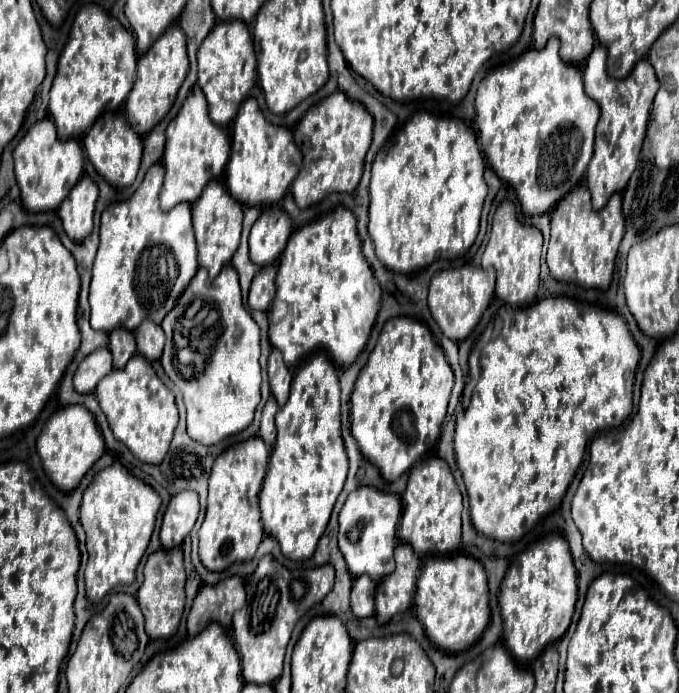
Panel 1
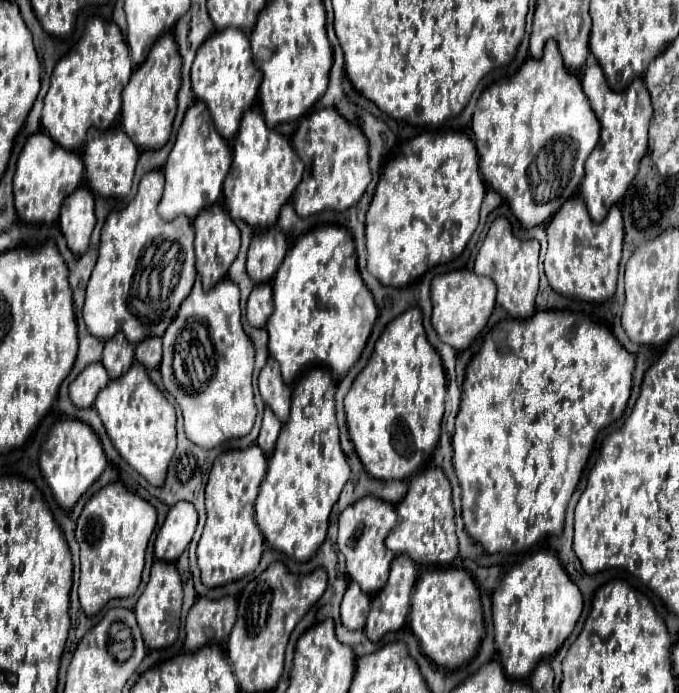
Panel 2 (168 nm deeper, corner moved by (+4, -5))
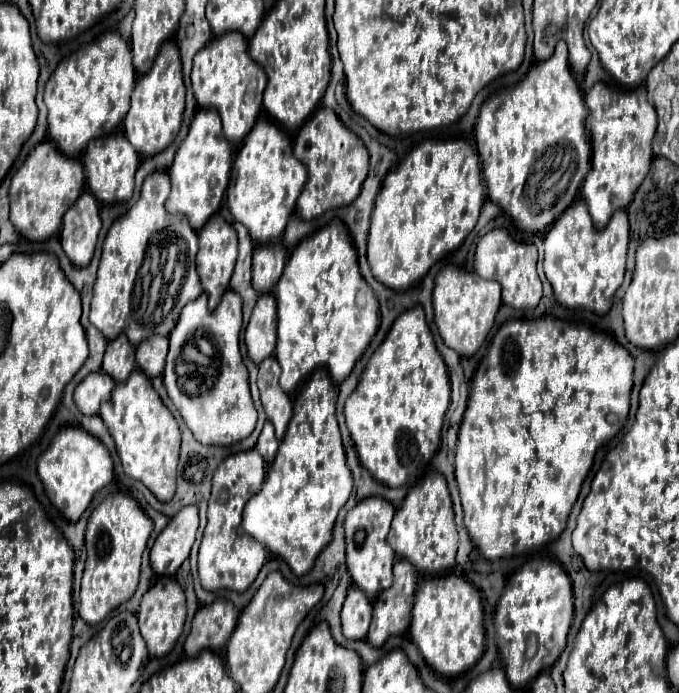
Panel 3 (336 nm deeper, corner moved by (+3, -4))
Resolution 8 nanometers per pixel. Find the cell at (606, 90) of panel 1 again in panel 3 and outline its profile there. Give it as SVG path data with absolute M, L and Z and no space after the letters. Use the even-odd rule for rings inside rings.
M597 83L587 95L585 105L589 109L587 115L587 129L591 133L593 157L591 157L591 171L583 183L583 197L589 205L593 223L597 229L603 229L611 215L619 209L625 209L639 183L643 183L651 161L651 139L657 127L657 113L647 99L647 89L619 89Z

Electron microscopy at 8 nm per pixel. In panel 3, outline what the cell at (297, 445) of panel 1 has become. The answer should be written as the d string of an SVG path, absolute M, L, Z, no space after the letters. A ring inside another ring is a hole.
M323 369L315 371L301 389L299 397L295 399L293 419L287 427L285 439L281 441L279 455L269 467L261 491L253 499L249 499L243 511L243 529L249 535L253 535L259 543L263 543L273 555L281 557L295 575L307 573L313 567L317 555L331 543L335 519L351 495L351 471L345 461L341 433L335 419L335 401L337 401L337 389L331 383L327 371Z

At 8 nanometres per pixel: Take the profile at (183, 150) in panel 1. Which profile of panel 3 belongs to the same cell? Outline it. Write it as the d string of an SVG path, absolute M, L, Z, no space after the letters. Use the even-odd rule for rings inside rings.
M197 111L189 133L185 141L181 143L175 161L169 169L171 175L171 195L167 199L167 211L169 213L181 213L189 219L191 227L199 231L207 219L217 213L227 183L229 183L229 171L231 171L233 155L231 145L223 137L223 125L217 111Z

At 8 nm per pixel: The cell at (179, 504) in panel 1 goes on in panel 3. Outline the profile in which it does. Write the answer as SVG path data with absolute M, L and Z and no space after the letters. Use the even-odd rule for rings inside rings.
M183 507L155 539L149 559L157 575L175 575L183 561L189 557L199 527L199 509Z

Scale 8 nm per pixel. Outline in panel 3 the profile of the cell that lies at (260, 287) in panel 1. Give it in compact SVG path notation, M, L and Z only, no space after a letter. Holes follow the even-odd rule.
M261 295L257 299L257 305L253 309L253 315L251 315L251 319L247 323L247 329L245 329L245 345L247 345L249 359L255 365L259 365L265 357L273 355L275 343L277 343L277 303L275 303L275 297L273 295Z

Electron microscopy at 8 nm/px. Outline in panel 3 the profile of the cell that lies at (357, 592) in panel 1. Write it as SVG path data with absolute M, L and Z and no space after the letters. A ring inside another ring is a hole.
M351 587L341 611L341 627L345 639L365 639L371 623L371 603L363 591Z

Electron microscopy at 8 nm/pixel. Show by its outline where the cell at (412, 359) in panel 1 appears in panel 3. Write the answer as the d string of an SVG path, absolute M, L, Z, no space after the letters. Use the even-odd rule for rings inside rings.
M421 305L407 309L401 313L385 341L371 355L357 389L349 395L345 403L345 421L351 433L351 439L357 449L357 457L361 465L381 483L389 487L403 487L413 483L419 475L423 475L431 457L439 449L443 415L449 407L451 385L443 357L439 355L433 335L425 323L425 311Z

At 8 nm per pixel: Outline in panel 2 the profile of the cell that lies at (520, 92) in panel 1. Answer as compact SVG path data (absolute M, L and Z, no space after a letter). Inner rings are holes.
M548 40L540 60L526 60L512 78L496 82L480 94L472 116L472 132L480 154L480 172L484 180L504 200L508 200L514 216L524 228L534 228L548 222L552 214L578 192L584 178L584 162L598 144L600 124L586 100L586 94L582 92L580 80L564 68L558 44Z

